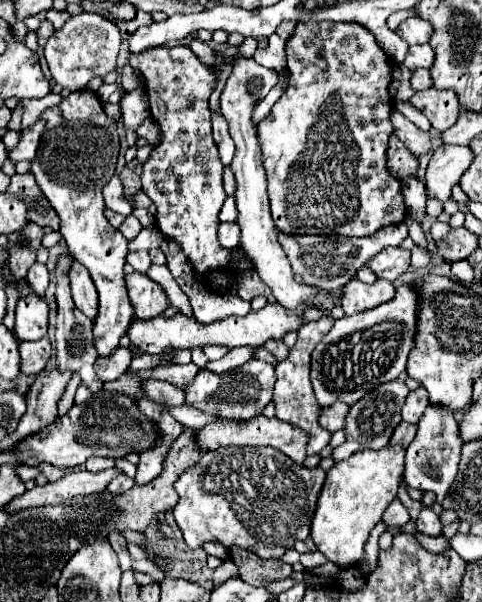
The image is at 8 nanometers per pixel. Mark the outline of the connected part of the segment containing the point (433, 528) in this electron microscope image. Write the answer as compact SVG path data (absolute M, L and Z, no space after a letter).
M423 507L423 509L421 509L421 513L419 513L415 525L417 525L417 531L419 531L419 533L433 535L433 537L441 535L441 521L439 521L439 515L437 515L433 509L429 509L429 507Z

